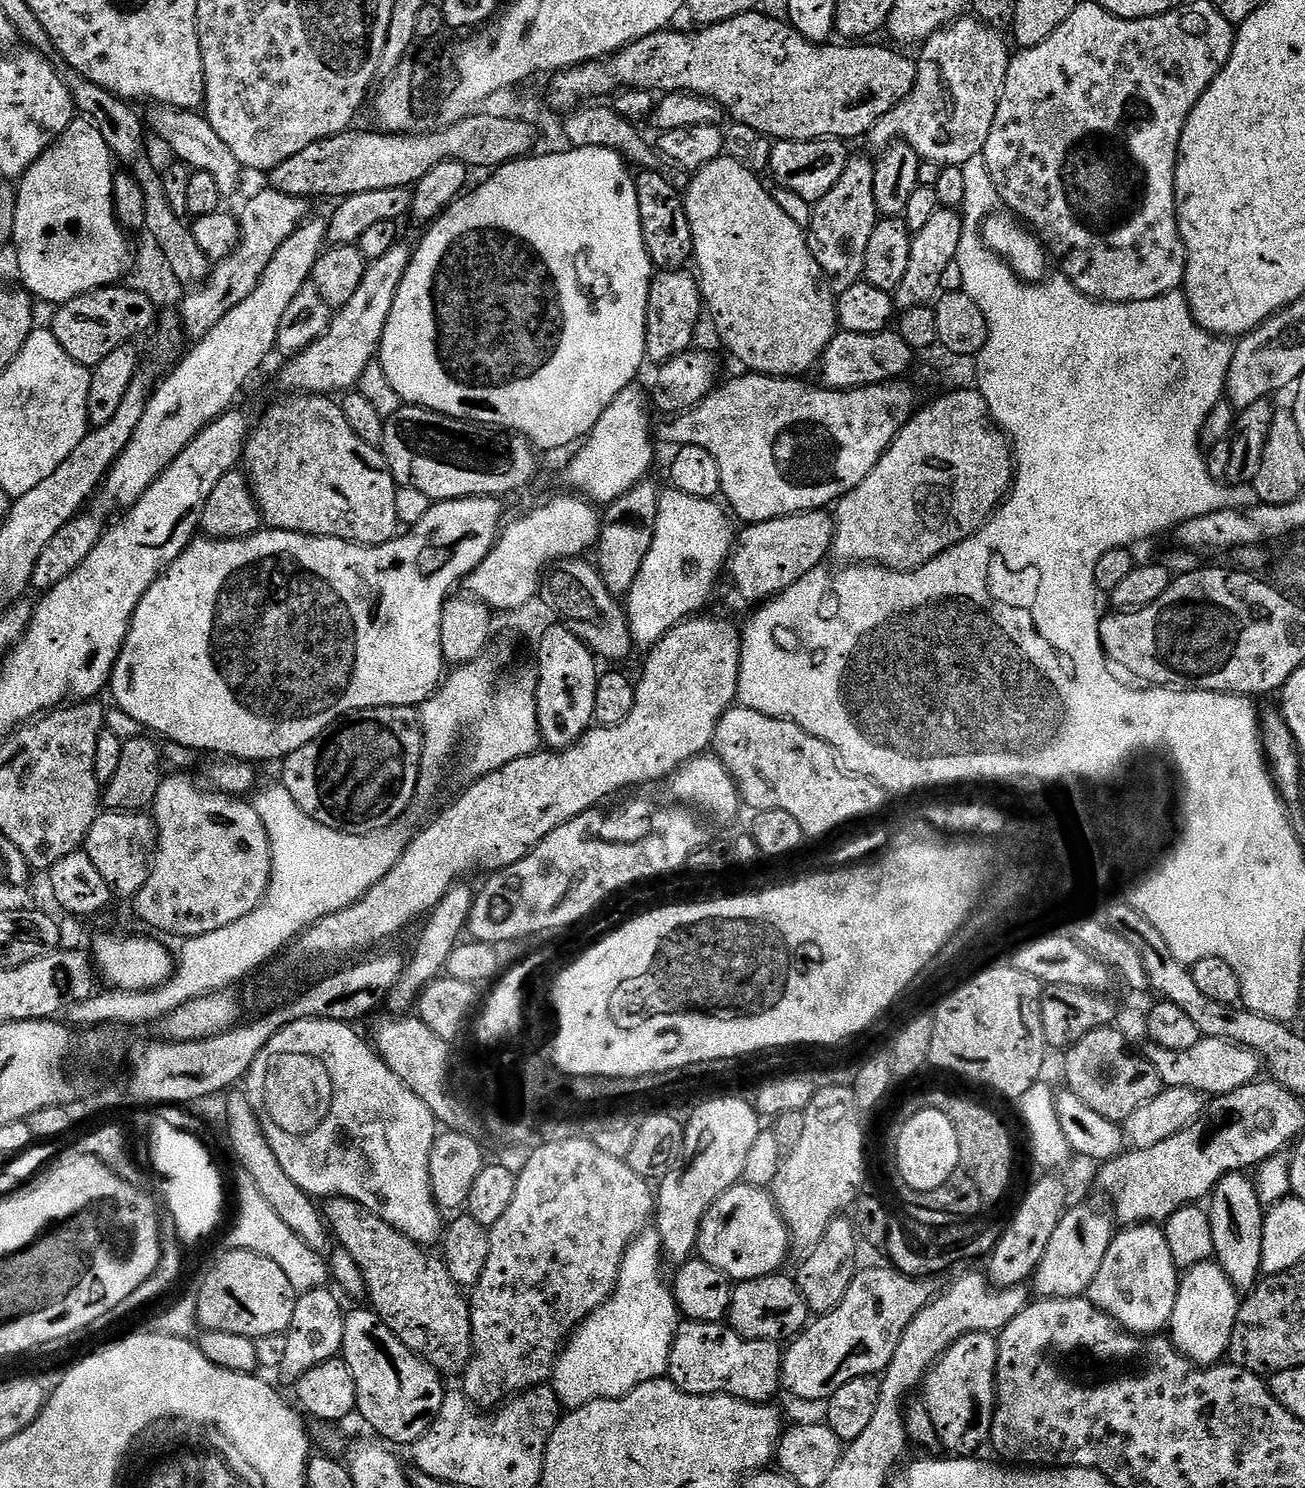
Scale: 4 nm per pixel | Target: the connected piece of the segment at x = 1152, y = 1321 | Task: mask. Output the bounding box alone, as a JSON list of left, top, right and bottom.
[1086,1222,1181,1334]

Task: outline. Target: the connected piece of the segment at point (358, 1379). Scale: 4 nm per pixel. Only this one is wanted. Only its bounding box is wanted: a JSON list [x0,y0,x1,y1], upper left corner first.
[340,1307,442,1446]

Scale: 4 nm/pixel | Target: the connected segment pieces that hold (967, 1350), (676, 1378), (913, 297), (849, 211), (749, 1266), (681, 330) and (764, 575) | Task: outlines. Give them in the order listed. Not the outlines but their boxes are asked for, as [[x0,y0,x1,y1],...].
[[922,1332,997,1454],[667,1319,782,1402],[894,210,966,310],[806,159,878,293],[695,1183,790,1282],[644,270,702,366],[730,510,833,606]]

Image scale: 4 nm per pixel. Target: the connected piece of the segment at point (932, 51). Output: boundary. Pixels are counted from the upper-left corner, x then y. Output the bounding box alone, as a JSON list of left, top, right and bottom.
[916,18,1010,102]

